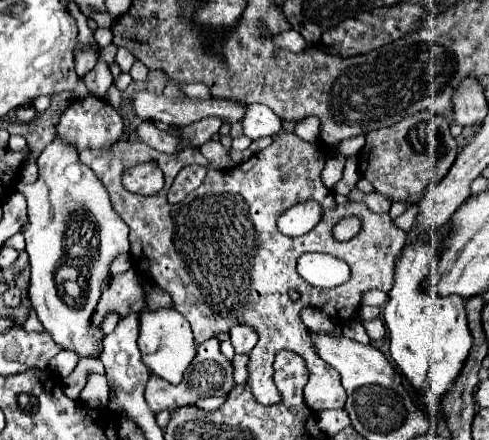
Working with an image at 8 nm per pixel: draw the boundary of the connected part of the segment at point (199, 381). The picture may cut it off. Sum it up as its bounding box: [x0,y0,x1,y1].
[146,339,234,413]

